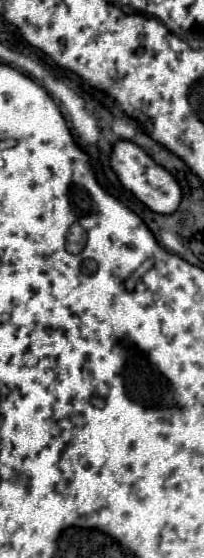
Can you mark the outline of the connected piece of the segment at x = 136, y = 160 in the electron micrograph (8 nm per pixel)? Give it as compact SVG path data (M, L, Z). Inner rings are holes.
M117 141L113 145L113 153L111 153L111 167L117 173L119 181L123 183L123 187L127 187L139 201L143 201L151 211L155 213L163 213L169 215L179 207L181 201L181 187L179 183L173 179L173 175L157 165L139 145L135 145L133 141Z

